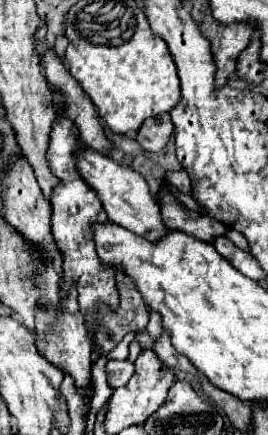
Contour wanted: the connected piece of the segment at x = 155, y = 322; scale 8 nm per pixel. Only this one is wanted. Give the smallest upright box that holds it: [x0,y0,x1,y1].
[147,308,163,340]

